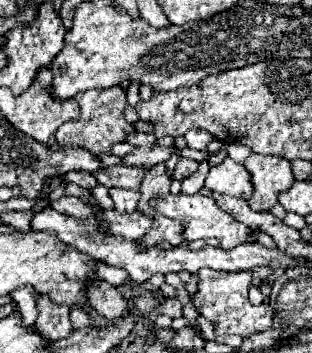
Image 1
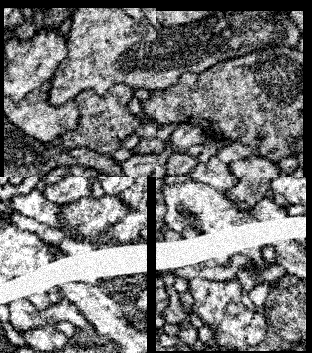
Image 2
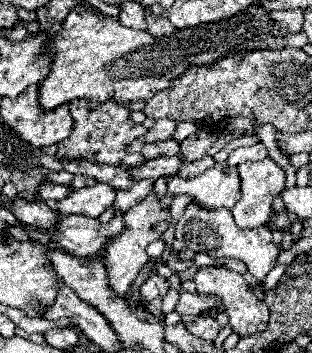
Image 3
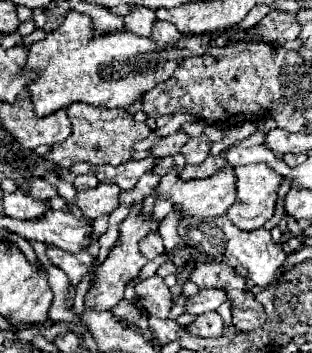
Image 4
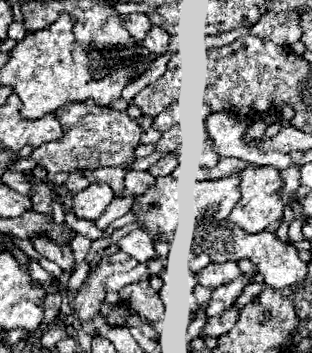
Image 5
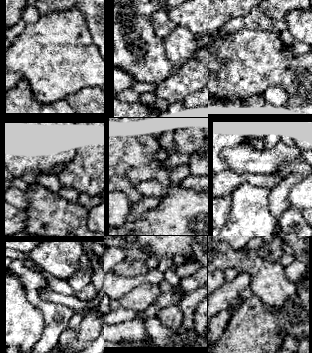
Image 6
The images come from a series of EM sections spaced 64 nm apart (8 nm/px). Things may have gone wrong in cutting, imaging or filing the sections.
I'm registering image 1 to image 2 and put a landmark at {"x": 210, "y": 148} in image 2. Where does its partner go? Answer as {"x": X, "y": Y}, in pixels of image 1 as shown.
{"x": 222, "y": 150}

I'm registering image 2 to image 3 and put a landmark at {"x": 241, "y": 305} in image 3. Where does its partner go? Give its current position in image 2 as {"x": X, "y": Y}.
{"x": 236, "y": 315}

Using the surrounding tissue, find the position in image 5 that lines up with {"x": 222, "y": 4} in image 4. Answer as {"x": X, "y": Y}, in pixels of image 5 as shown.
{"x": 233, "y": 4}

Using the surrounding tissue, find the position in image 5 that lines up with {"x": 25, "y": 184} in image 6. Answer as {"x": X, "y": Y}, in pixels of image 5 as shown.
{"x": 13, "y": 163}

